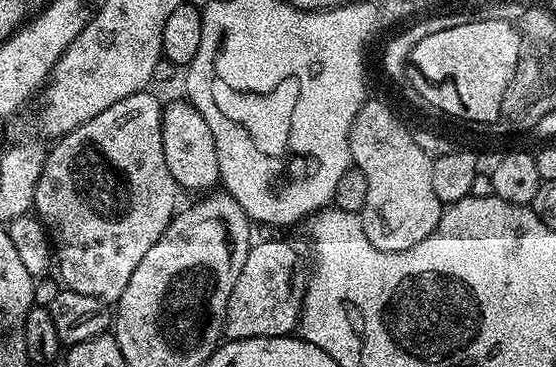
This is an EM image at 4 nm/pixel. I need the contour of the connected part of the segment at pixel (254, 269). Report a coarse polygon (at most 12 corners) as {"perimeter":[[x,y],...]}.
{"perimeter":[[252,243],[229,294],[227,340],[296,329],[296,248]]}

